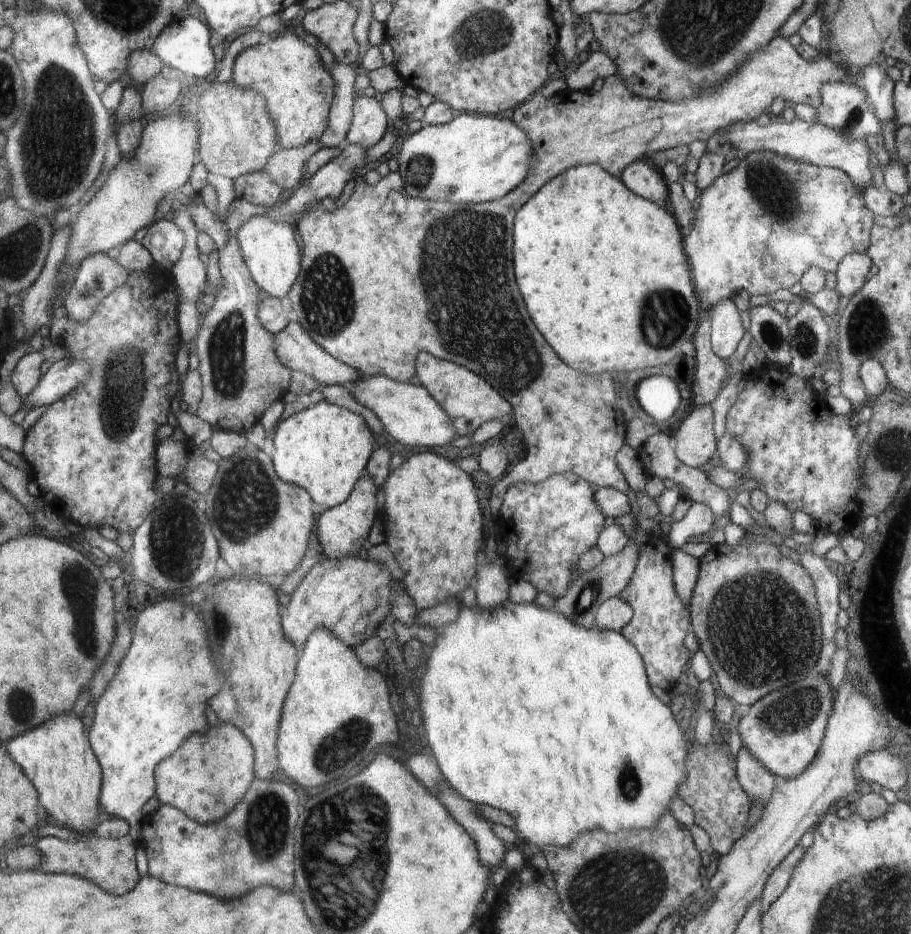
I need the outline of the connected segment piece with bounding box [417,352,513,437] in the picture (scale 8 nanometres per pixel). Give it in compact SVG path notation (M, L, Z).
M422 352L422 360L418 360L418 380L427 389L433 399L449 414L457 437L474 434L484 422L500 420L510 414L511 404L506 402L487 380L462 365L438 360L426 352Z

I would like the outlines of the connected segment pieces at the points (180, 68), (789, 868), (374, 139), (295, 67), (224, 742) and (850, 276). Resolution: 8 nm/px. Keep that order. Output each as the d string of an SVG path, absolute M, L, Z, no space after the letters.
M194 12L192 16L186 17L186 20L174 21L170 24L170 28L166 27L154 44L154 52L163 60L164 65L168 65L174 74L182 78L207 77L214 70L216 60L213 50L210 49L210 34L210 28L198 12Z
M797 847L788 858L775 869L772 876L770 876L770 880L765 884L764 894L761 895L760 899L760 906L762 906L763 913L788 886L791 874L794 872L794 868L797 864L800 864L805 850L804 847Z
M366 95L353 100L353 120L346 133L347 144L360 144L365 149L374 146L386 132L388 120L380 102Z
M287 28L278 38L261 41L243 50L234 61L233 84L254 88L264 97L267 111L276 126L277 144L282 149L306 147L316 143L329 124L335 96L333 75L312 44L306 44Z
M220 724L206 734L194 736L182 752L174 752L162 766L158 768L158 800L162 805L182 808L181 811L198 825L210 825L224 819L242 800L254 778L252 746L244 734L230 724Z
M867 251L854 253L842 260L835 271L837 276L835 291L838 293L842 304L846 303L864 286L872 263Z

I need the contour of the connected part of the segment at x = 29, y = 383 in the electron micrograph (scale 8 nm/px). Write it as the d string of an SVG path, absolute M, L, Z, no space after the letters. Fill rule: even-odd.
M32 350L22 356L12 371L12 384L23 399L37 388L40 381L40 364L42 364L40 351Z

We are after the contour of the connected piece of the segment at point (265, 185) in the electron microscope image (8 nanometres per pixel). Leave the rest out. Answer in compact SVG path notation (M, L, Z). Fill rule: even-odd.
M258 170L242 175L234 182L237 198L252 204L262 204L264 207L274 207L278 204L282 190L270 180L268 173Z

